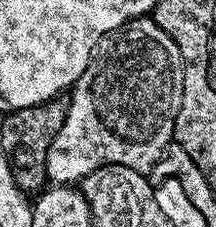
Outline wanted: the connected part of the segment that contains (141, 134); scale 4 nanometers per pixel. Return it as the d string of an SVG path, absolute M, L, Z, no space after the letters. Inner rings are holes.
M152 18L128 20L116 32L108 32L95 46L87 70L71 89L67 118L47 150L46 177L54 185L69 186L106 164L127 166L152 173L165 149L174 143L175 118L183 98L183 66L179 46Z

